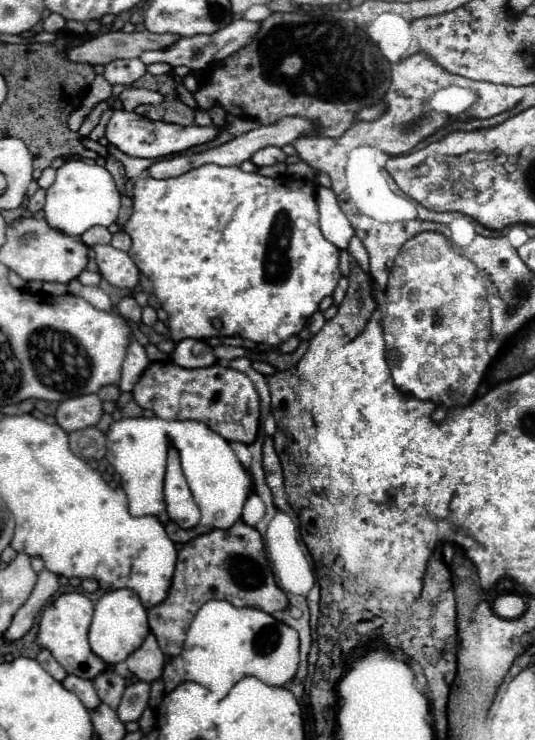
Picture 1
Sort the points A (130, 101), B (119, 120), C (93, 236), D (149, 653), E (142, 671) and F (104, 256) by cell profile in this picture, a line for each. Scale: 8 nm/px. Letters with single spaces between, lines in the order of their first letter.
A
B
C
D E
F

